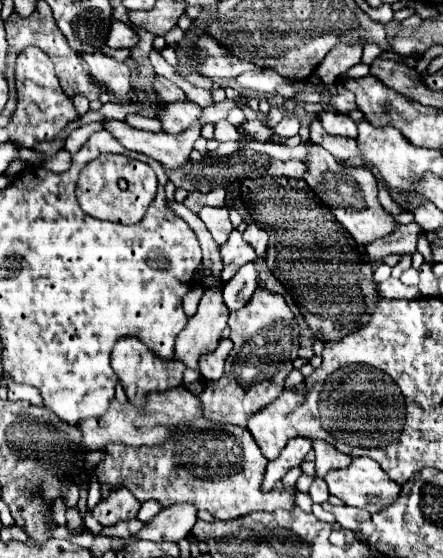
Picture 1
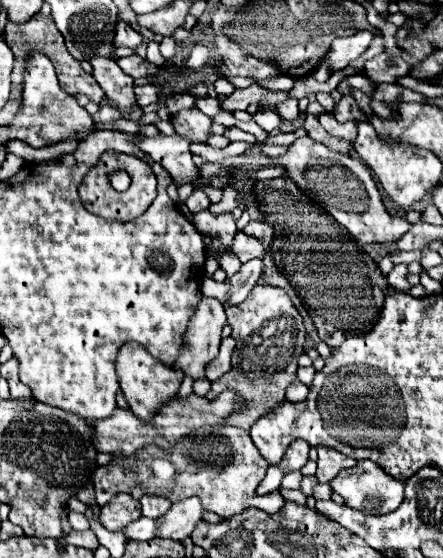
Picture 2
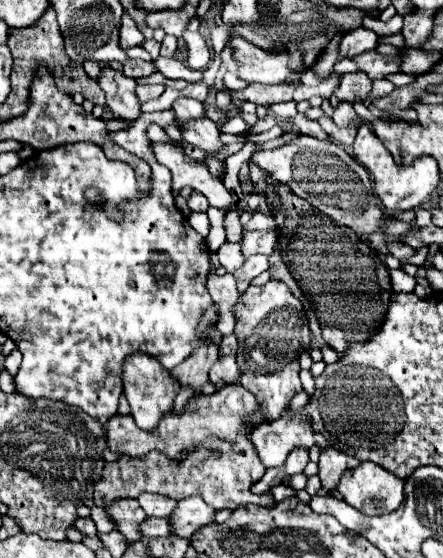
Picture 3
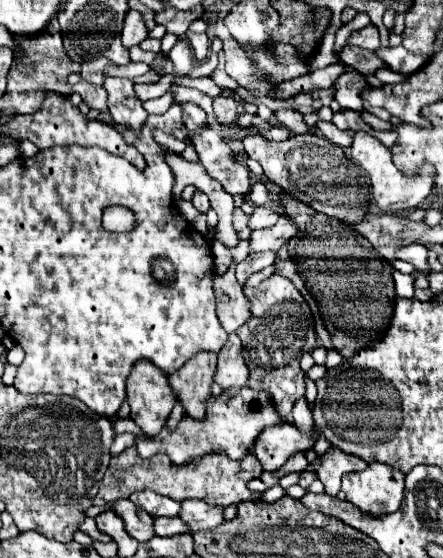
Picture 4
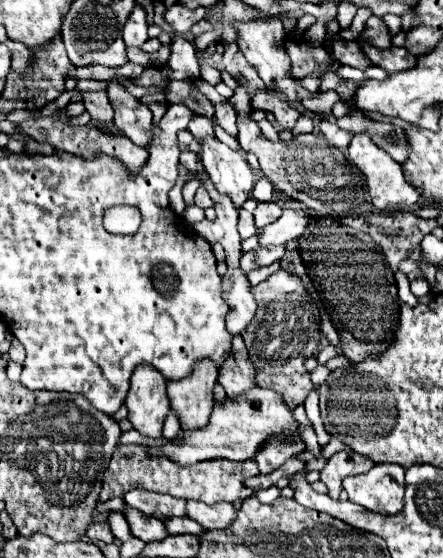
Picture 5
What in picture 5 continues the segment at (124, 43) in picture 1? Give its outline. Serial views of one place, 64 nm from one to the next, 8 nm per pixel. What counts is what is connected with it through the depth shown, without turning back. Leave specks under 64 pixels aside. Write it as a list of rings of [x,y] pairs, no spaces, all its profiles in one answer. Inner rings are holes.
[[[136,6],[124,26],[124,42],[126,46],[142,46],[148,40],[148,22],[146,22],[146,10],[142,6]]]

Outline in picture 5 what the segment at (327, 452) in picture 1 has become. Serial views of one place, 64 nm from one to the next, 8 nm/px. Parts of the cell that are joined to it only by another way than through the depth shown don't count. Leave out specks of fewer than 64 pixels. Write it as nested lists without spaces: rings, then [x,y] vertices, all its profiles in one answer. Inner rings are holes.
[[[342,450],[329,458],[328,464],[320,472],[320,480],[328,486],[330,496],[340,496],[344,478],[366,473],[374,465],[374,462],[361,454]]]

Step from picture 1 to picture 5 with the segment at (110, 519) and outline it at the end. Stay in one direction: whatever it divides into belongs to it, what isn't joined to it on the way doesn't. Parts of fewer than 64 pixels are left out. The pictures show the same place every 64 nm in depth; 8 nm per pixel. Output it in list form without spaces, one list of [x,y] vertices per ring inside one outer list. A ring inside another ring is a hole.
[[[126,506],[126,520],[130,524],[130,530],[136,538],[144,542],[158,542],[168,536],[168,530],[162,520],[156,520],[154,516],[144,516],[142,512],[136,512],[134,508]]]

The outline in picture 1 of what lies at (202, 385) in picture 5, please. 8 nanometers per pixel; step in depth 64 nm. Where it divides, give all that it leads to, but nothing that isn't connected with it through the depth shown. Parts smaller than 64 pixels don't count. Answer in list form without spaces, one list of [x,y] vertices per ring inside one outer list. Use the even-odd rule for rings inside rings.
[[[204,292],[196,314],[176,338],[176,360],[186,368],[198,370],[200,358],[216,350],[226,320],[228,308],[222,300],[222,292]]]

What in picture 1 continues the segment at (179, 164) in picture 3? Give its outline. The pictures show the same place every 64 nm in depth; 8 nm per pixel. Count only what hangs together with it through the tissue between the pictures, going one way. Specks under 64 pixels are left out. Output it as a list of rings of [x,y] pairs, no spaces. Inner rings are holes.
[[[116,120],[102,124],[108,132],[112,132],[120,140],[120,144],[124,144],[124,148],[142,152],[158,160],[168,170],[184,168],[190,162],[192,146],[200,136],[198,128],[188,128],[188,132],[182,134],[166,134],[166,132],[154,134],[146,130],[136,130],[126,122],[116,122]]]

